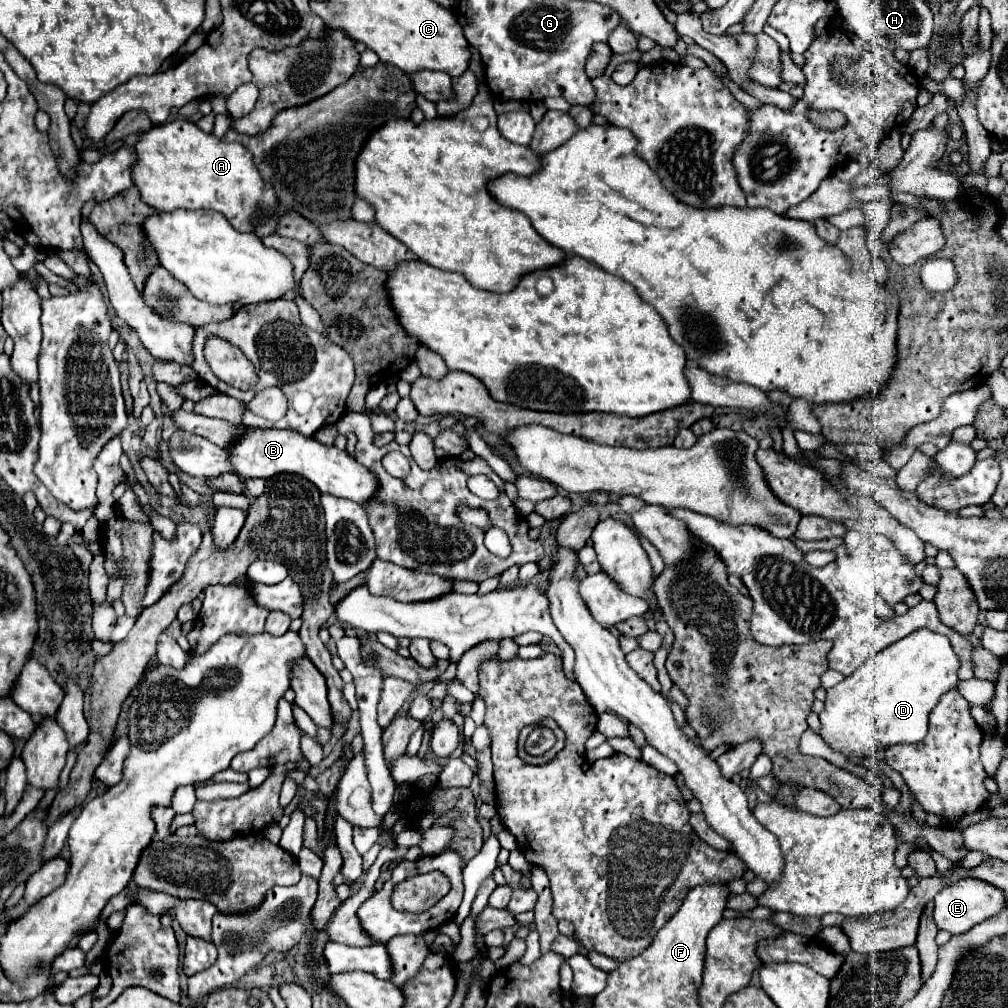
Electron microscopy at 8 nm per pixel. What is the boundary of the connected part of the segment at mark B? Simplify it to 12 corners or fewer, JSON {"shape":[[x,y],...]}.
{"shape":[[248,429],[230,449],[242,479],[292,471],[360,505],[376,473],[296,431]]}

